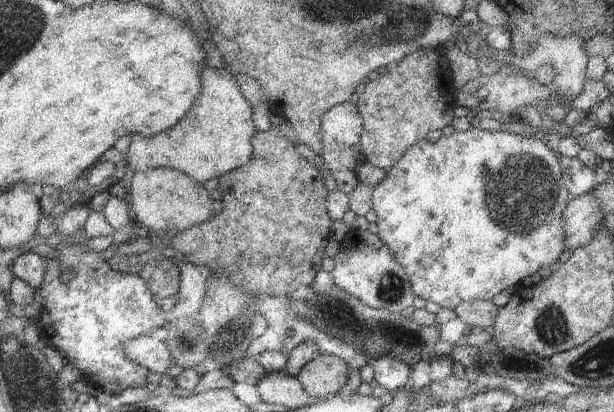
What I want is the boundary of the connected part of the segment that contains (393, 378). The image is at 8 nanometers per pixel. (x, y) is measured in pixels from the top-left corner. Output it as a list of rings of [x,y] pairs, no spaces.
[[[382,355],[381,358],[370,359],[369,365],[373,368],[377,383],[388,389],[390,395],[411,384],[410,367],[407,363],[398,359],[398,356]]]

